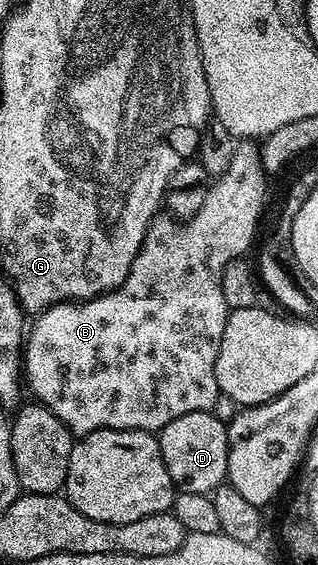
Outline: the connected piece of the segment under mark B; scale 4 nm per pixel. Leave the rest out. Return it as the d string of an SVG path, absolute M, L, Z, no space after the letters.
M239 143L235 146L229 167L221 174L218 174L210 182L205 203L193 216L186 218L185 223L170 215L156 216L150 227L147 229L145 239L141 243L141 251L133 259L133 267L129 267L129 275L125 283L121 283L110 293L103 293L92 301L63 301L43 310L30 322L29 332L25 337L25 385L31 388L31 393L38 404L43 405L65 427L72 435L92 433L98 429L136 429L146 433L158 434L173 419L181 419L181 415L189 415L193 411L210 413L214 410L220 391L217 387L217 375L215 364L217 363L217 351L221 347L221 335L225 335L225 323L227 322L228 308L225 303L225 294L221 291L221 275L225 275L225 267L236 261L238 257L244 256L247 248L255 241L255 228L259 225L259 216L263 213L263 204L267 201L268 174L263 171L263 164L259 158L260 146L255 143Z

